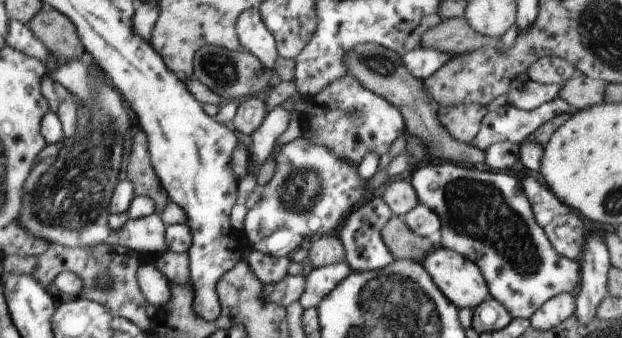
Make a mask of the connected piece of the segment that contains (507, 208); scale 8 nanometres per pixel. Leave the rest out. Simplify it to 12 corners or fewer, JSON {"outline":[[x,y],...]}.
{"outline":[[427,160],[406,175],[474,261],[491,299],[529,319],[575,293],[577,260],[536,225],[520,181]]}

